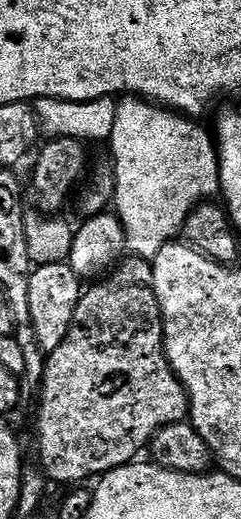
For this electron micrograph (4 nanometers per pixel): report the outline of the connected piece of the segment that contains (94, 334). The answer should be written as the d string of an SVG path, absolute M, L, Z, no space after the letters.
M127 256L113 266L109 275L103 276L101 280L91 285L94 286L91 289L89 286L82 294L80 303L76 307L76 315L72 319L72 327L68 331L64 343L60 343L60 347L56 347L56 351L52 351L47 356L42 389L36 400L36 407L38 407L38 454L36 454L36 460L51 482L86 483L89 477L98 479L114 468L133 462L139 456L137 453L141 449L143 452L161 429L186 421L190 411L190 399L186 396L186 388L178 380L178 376L174 374L170 367L170 360L166 357L166 347L162 335L162 308L156 299L156 291L154 290L153 264L144 257Z

